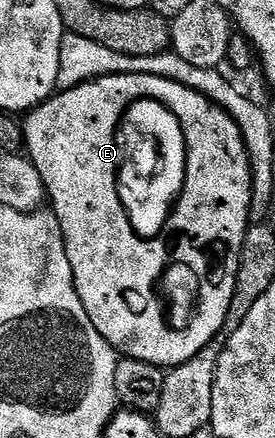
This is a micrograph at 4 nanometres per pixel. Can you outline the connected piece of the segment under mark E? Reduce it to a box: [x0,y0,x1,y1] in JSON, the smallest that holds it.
[24,74,252,368]

